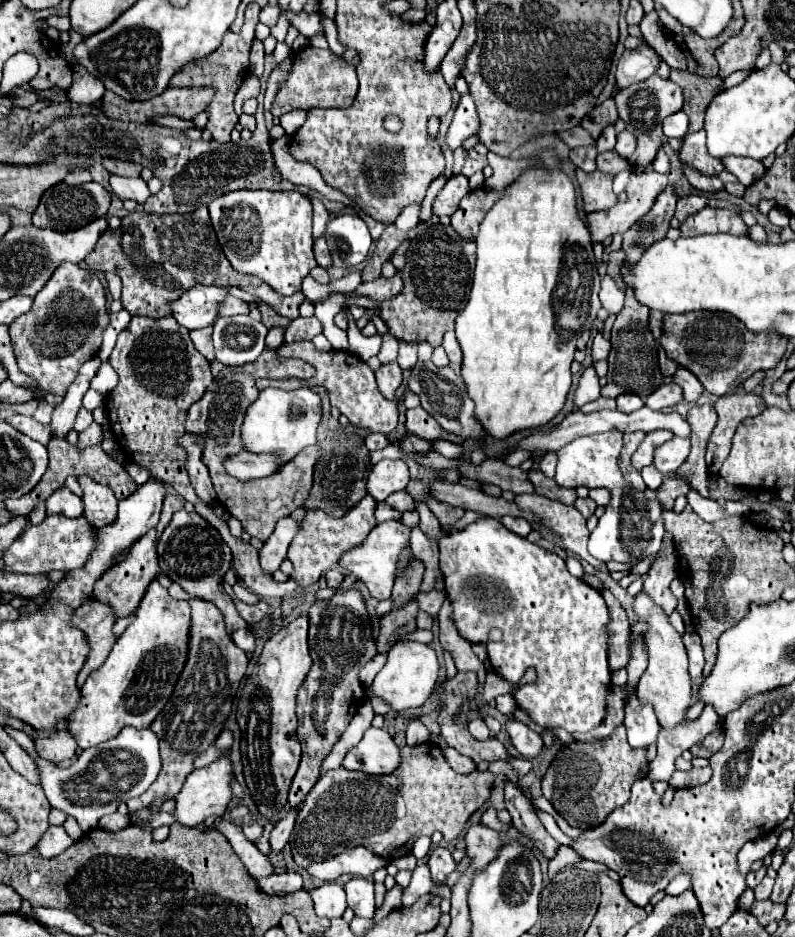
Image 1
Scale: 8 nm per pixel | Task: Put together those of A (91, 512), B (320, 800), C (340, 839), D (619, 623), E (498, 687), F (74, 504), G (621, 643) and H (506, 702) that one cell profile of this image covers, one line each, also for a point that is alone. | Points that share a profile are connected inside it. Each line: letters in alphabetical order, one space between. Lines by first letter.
A
B C
D G
E
F
H

